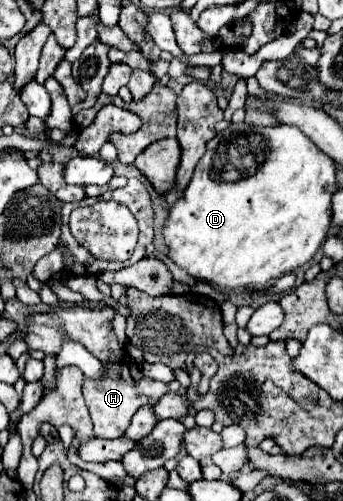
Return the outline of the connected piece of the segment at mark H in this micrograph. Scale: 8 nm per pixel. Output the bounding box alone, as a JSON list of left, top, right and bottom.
[25,305,169,439]

